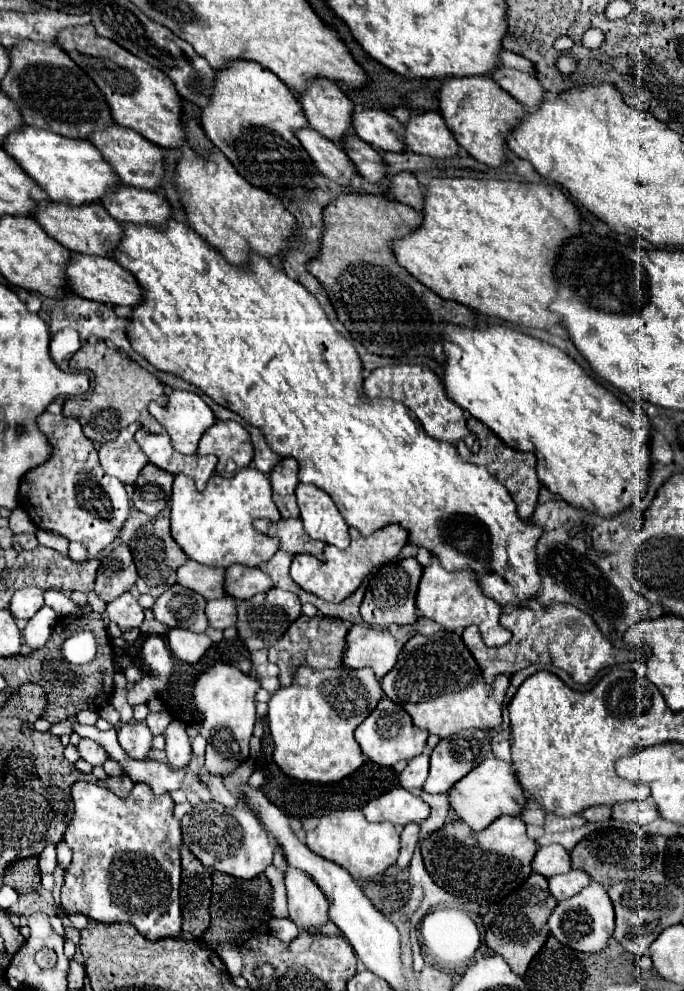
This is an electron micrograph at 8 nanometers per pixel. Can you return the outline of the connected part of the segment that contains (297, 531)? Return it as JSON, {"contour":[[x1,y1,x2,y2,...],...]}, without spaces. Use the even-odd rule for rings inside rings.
{"contour":[[282,518,276,523,269,526,267,535,280,538,280,548,292,556,308,552,320,560,324,560,324,542,312,540,306,536,304,528,302,528,302,520,297,518]]}

